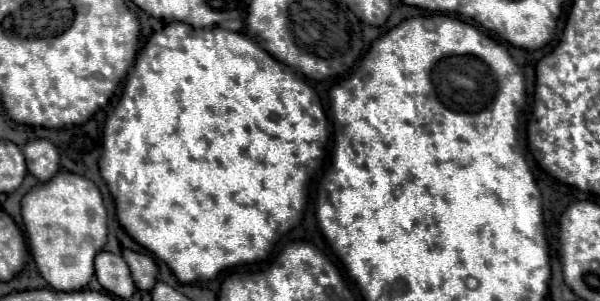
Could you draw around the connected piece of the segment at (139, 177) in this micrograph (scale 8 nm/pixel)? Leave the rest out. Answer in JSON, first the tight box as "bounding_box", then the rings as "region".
{"bounding_box":[101,22,329,284],"region":[[[171,22],[161,32],[155,32],[151,36],[151,42],[147,42],[147,46],[144,46],[137,54],[133,70],[127,76],[121,102],[105,122],[101,176],[115,198],[117,218],[121,226],[127,230],[127,234],[137,244],[141,244],[143,248],[153,252],[157,258],[161,258],[171,268],[171,272],[177,276],[179,282],[183,284],[207,282],[207,280],[213,280],[219,272],[233,268],[237,264],[253,264],[253,262],[265,260],[273,244],[277,242],[277,238],[301,222],[301,212],[305,204],[305,186],[311,174],[317,172],[325,160],[323,148],[329,138],[327,125],[329,125],[329,120],[321,102],[315,90],[303,80],[303,76],[291,70],[289,66],[285,66],[283,62],[277,62],[249,36],[223,30],[223,28],[195,30],[189,24]]]}

